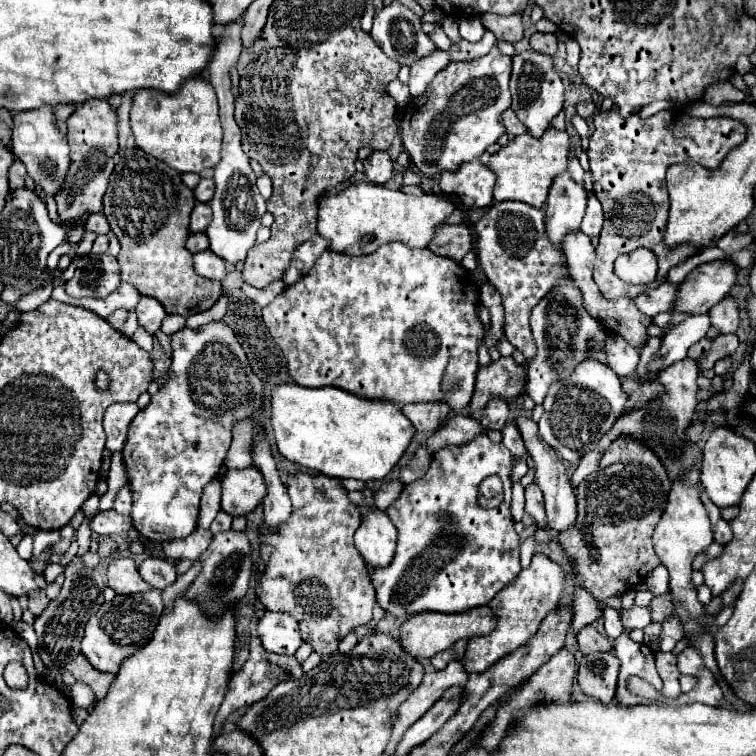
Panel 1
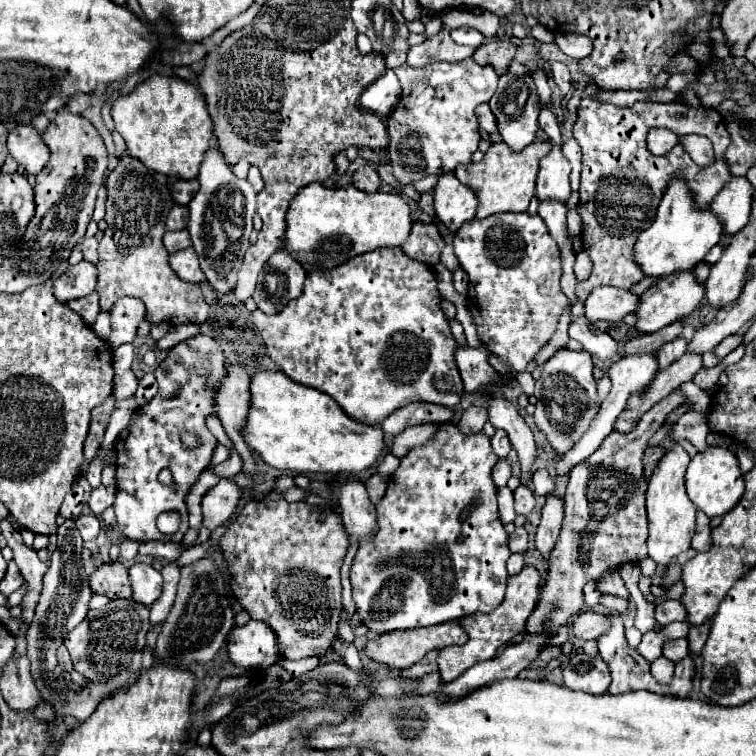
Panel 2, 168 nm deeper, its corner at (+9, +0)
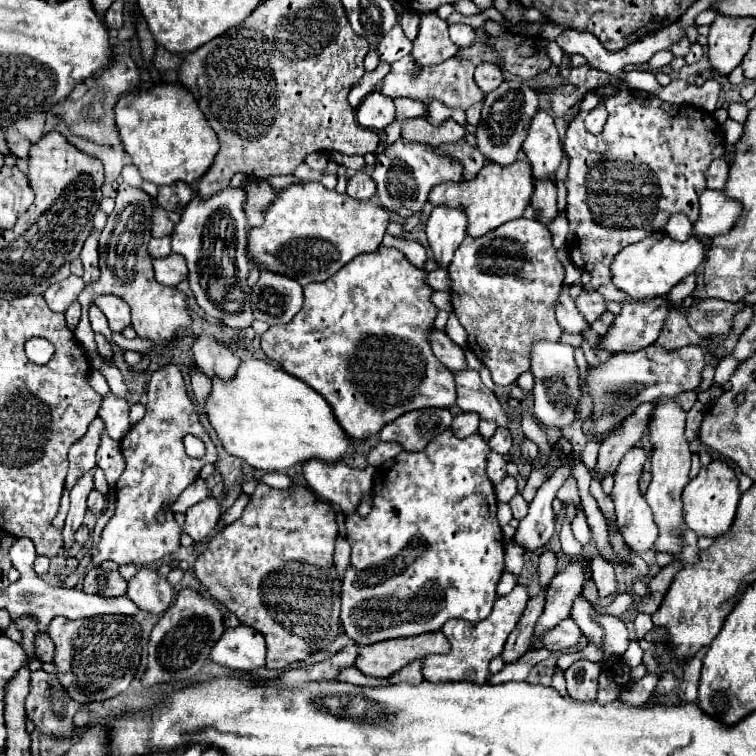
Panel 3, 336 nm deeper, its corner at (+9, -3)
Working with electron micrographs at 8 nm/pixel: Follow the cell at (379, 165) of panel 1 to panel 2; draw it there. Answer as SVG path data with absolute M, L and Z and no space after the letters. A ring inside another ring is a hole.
M365 164L353 172L353 186L363 192L377 192L379 184L381 184L379 174L371 164Z

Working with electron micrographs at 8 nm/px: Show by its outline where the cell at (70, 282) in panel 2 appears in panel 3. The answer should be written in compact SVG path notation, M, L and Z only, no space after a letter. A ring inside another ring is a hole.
M69 275L67 279L63 279L61 283L51 285L43 297L47 297L47 305L57 311L57 313L65 313L69 309L69 305L73 301L77 301L79 293L85 289L85 281L83 277L77 275Z

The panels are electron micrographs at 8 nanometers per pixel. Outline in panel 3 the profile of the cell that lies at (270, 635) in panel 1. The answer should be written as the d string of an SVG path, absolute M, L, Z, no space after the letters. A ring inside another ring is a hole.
M239 625L235 629L227 629L219 643L215 645L215 651L211 651L211 659L227 669L253 673L265 667L267 659L267 647L265 639L259 631Z

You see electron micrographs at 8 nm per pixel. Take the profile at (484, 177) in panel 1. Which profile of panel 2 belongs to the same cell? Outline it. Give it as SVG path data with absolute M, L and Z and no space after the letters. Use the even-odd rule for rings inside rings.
M453 172L439 176L439 182L433 190L435 218L447 226L449 232L457 232L465 222L475 218L475 192L455 180Z

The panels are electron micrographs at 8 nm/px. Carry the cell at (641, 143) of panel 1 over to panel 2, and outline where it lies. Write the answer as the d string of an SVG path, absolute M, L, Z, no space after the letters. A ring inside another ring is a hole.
M587 96L577 112L577 122L573 126L573 138L579 142L583 152L583 170L581 170L581 188L579 188L579 216L581 216L581 242L583 250L593 262L593 272L587 280L577 284L577 298L587 300L589 292L597 286L615 286L629 290L643 278L641 268L633 262L633 244L649 224L663 198L663 188L671 176L687 176L690 190L695 192L694 199L698 209L705 209L713 196L731 180L729 168L723 160L727 146L731 144L729 132L723 116L717 110L707 108L687 108L683 102L635 102L633 106L615 106L601 102L593 96ZM653 126L669 128L677 138L699 134L707 136L715 150L715 162L709 166L697 166L683 144L679 142L669 154L653 156L647 150L647 132ZM631 176L637 176L637 184L631 184ZM635 226L637 228L625 228Z

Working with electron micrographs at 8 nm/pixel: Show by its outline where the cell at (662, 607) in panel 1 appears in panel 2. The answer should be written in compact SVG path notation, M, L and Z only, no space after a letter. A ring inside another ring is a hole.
M601 594L599 602L601 602L601 608L603 608L605 612L617 612L617 614L627 612L627 600L623 600L623 598L619 598L619 596Z

